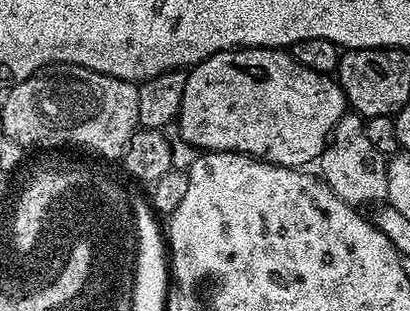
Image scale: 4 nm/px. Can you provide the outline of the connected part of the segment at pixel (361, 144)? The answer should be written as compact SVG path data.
M354 111L344 112L341 120L324 147L317 162L318 172L327 186L345 203L356 207L374 206L387 201L387 162L388 158L369 140L364 118Z

